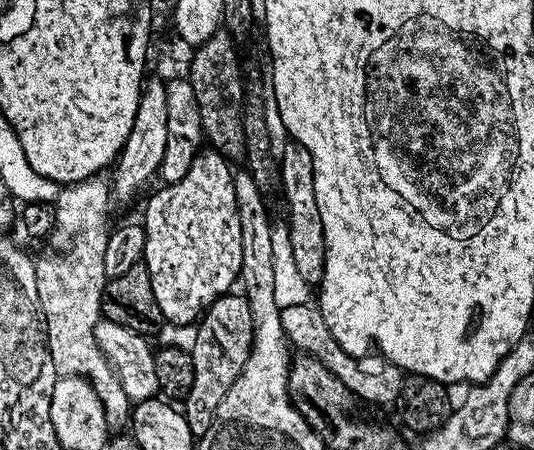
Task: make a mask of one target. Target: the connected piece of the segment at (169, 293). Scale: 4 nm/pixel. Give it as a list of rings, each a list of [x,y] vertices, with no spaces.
[[[204,147],[196,154],[196,158],[190,163],[190,171],[186,171],[186,175],[182,175],[182,179],[165,184],[164,189],[160,189],[148,201],[148,206],[144,209],[144,218],[142,224],[144,226],[144,234],[146,235],[146,243],[144,244],[143,264],[148,266],[150,271],[150,283],[154,287],[154,299],[158,299],[158,307],[162,307],[162,315],[165,322],[170,325],[190,325],[197,319],[204,316],[205,309],[210,308],[213,303],[224,296],[233,288],[232,284],[237,284],[240,276],[240,268],[242,267],[242,227],[238,223],[238,207],[234,199],[234,183],[232,175],[234,169],[228,158],[223,157],[211,147]]]

